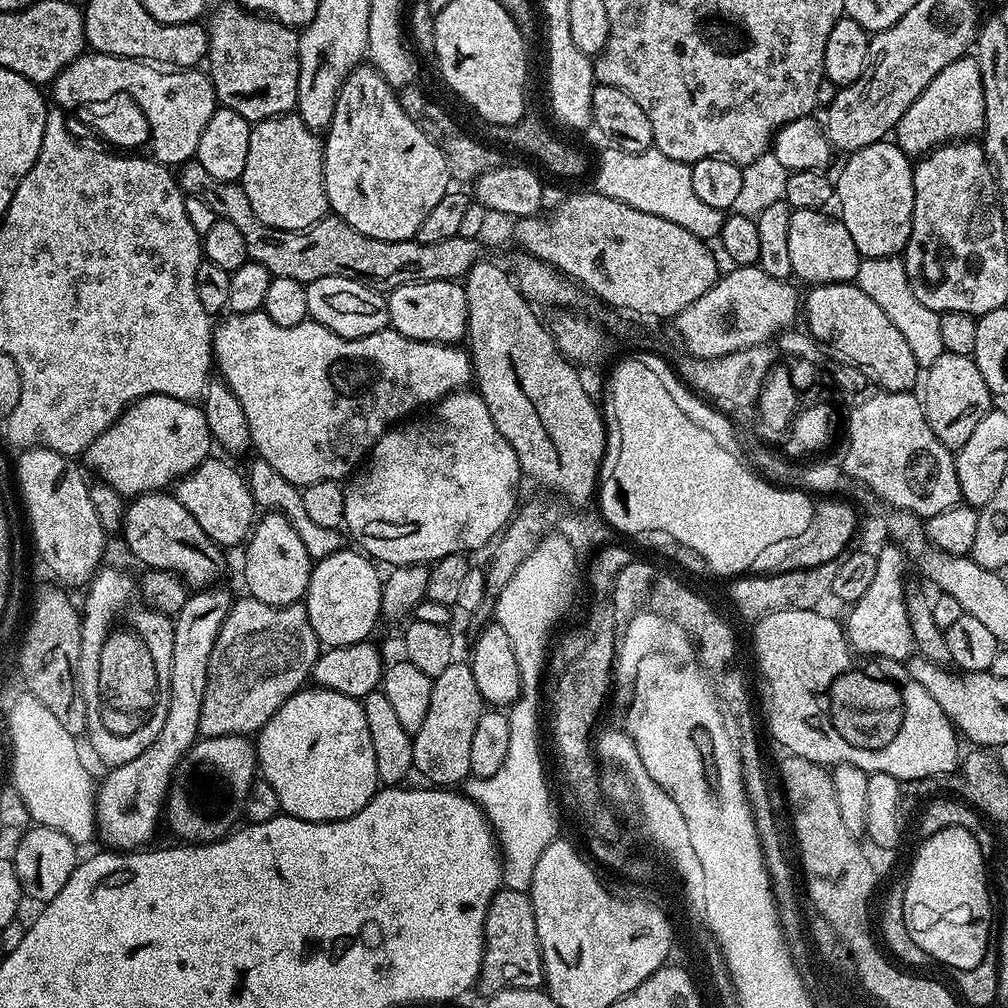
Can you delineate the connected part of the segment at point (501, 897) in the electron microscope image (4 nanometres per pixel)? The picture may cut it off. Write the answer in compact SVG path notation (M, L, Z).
M503 886L492 896L484 923L484 953L480 976L475 987L487 998L507 988L540 988L544 983L544 967L534 926L534 906L527 892Z

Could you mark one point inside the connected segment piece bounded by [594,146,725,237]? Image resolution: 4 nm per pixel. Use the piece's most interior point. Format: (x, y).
(649, 181)

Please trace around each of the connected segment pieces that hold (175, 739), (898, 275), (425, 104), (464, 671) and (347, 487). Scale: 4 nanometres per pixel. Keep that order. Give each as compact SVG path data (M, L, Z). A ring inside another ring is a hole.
M205 586L199 590L193 591L189 595L186 606L182 606L182 610L174 617L172 625L172 633L174 634L174 650L172 651L172 661L170 662L170 698L168 700L168 709L166 710L166 722L162 722L162 730L158 730L158 738L154 738L154 742L150 742L150 746L146 746L146 750L142 750L142 754L138 754L138 758L134 758L125 764L115 765L111 769L112 772L104 781L99 781L96 788L96 830L98 833L98 840L101 840L101 845L107 846L112 850L119 850L121 852L130 852L133 850L143 849L145 846L153 843L152 835L156 832L156 827L161 827L162 813L166 808L166 797L173 776L176 775L176 767L180 765L180 761L184 759L185 754L190 751L192 745L196 743L200 736L200 715L202 714L202 702L206 698L206 682L208 681L208 663L210 662L210 654L214 650L214 642L218 638L218 630L222 630L222 622L228 617L228 612L231 610L234 603L234 596L231 596L226 589L221 586Z
M899 255L869 256L861 259L854 283L860 287L862 294L870 294L870 298L878 302L882 314L886 314L886 318L890 318L890 322L898 326L898 331L902 333L902 338L906 338L906 343L921 369L927 370L931 364L938 362L938 358L945 351L938 327L940 313L930 310L930 306L925 306L923 302L918 302L914 290L910 290L910 278Z
M418 84L405 85L398 94L400 105L406 110L410 120L422 130L426 138L438 146L446 160L449 177L453 181L471 183L482 173L503 165L504 160L498 151L478 142L464 132L461 126L438 103L428 98L420 87L421 85Z
M453 662L435 676L430 690L430 710L422 721L422 730L412 737L413 769L425 776L432 786L460 786L470 776L470 742L478 727L478 718L486 711L482 694L474 682L471 663Z
M461 390L452 392L448 396L445 396L443 400L439 401L431 409L431 412L432 416L426 417L425 420L413 419L411 422L404 422L399 426L389 428L381 440L372 447L372 451L367 457L363 467L344 484L346 514L344 515L343 527L346 529L346 532L348 528L349 533L347 532L347 535L349 537L352 535L361 544L357 545L373 561L379 562L381 565L431 565L433 562L446 558L455 552L473 554L472 552L478 551L483 544L487 544L487 546L491 545L500 536L518 508L516 491L520 488L520 480L522 481L520 463L514 454L514 450L510 446L510 442L506 442L506 438L502 438L502 434L498 434L498 426L494 426L494 418L490 418L490 410L486 410L486 402L480 396L479 391Z

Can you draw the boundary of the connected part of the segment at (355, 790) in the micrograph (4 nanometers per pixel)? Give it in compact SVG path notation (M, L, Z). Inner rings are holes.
M305 686L295 692L260 727L254 740L259 775L278 794L280 812L299 820L327 824L330 820L345 820L362 810L378 791L374 746L370 743L370 730L366 727L366 714L361 701L329 688Z

